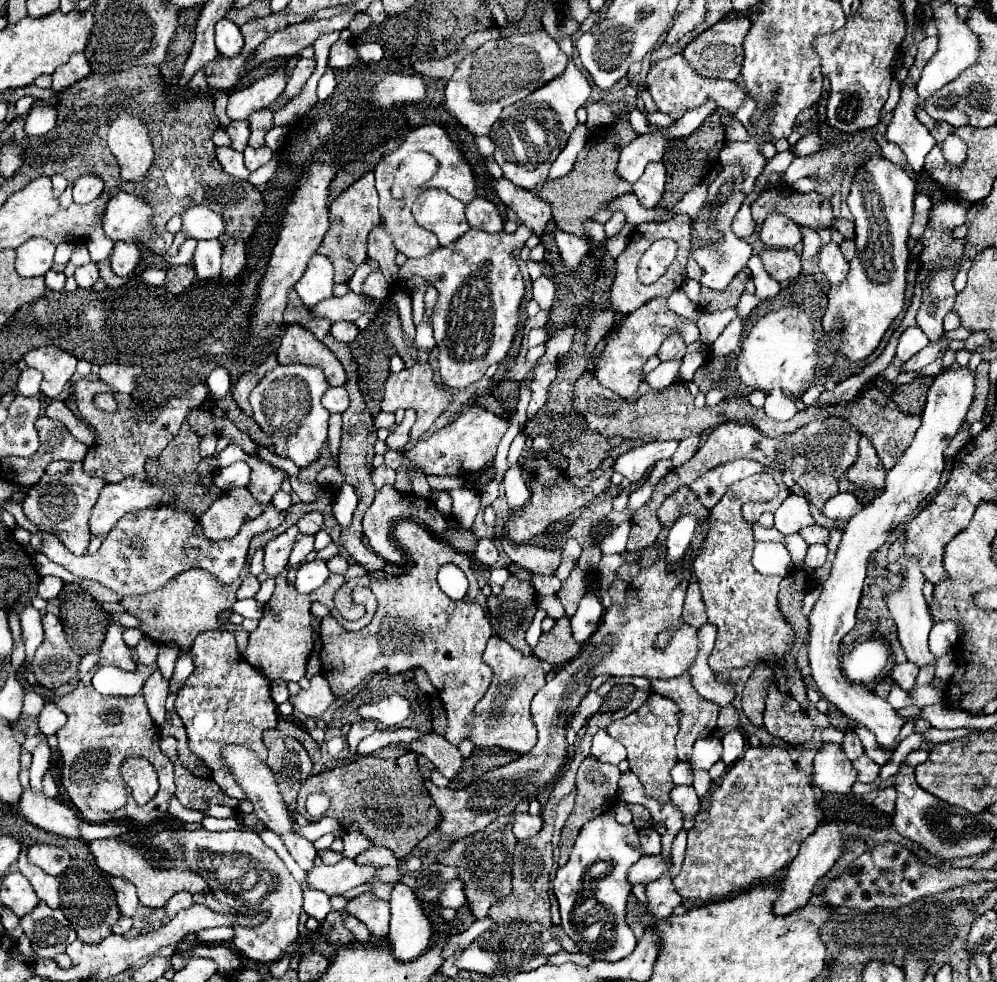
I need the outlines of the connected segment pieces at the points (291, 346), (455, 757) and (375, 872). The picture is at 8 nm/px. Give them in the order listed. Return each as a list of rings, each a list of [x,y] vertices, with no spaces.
[[[298,324],[288,326],[286,334],[282,336],[276,356],[278,356],[280,364],[298,362],[304,366],[322,368],[330,386],[344,386],[344,382],[346,382],[344,368],[336,360],[336,356],[322,342],[318,342],[312,332],[304,330]]]
[[[430,732],[430,734],[410,742],[408,752],[424,754],[436,766],[436,770],[440,770],[446,778],[454,778],[454,774],[458,772],[458,768],[462,764],[462,756],[460,756],[458,748],[436,732]]]
[[[342,858],[334,866],[318,864],[306,872],[308,884],[314,890],[326,892],[328,896],[350,892],[356,886],[378,878],[382,882],[398,882],[400,874],[396,868],[388,866],[372,866],[372,864],[356,864],[352,858]]]

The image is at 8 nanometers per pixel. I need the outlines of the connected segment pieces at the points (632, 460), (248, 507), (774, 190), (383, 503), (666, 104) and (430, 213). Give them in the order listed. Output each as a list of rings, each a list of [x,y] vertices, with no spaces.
[[[666,440],[666,442],[648,442],[644,446],[638,446],[622,456],[618,456],[614,464],[614,472],[620,472],[626,476],[632,484],[640,482],[644,478],[644,472],[654,466],[658,460],[672,458],[672,454],[678,448],[678,440]]]
[[[234,488],[224,492],[206,514],[200,518],[204,526],[204,534],[210,540],[232,538],[246,520],[260,516],[268,504],[260,504],[254,500],[248,488]]]
[[[772,186],[772,188],[766,188],[766,192],[752,204],[754,222],[760,226],[762,220],[764,220],[768,214],[772,214],[772,212],[784,214],[784,216],[788,216],[790,220],[794,220],[796,224],[808,226],[808,228],[812,228],[812,230],[832,228],[832,230],[838,230],[846,240],[854,238],[854,224],[852,224],[850,220],[836,220],[834,214],[832,214],[832,204],[830,204],[830,200],[828,200],[824,194],[818,194],[818,192],[800,194],[800,192],[796,192],[794,188],[788,188],[788,186]]]
[[[384,486],[384,488],[378,490],[372,506],[368,508],[368,512],[366,512],[364,518],[362,518],[364,536],[368,538],[370,548],[372,548],[380,558],[384,558],[384,560],[390,562],[390,564],[400,564],[400,562],[402,562],[402,550],[398,548],[398,544],[396,544],[394,538],[392,538],[392,528],[396,526],[396,522],[408,520],[408,518],[410,518],[412,522],[424,526],[426,530],[434,532],[434,534],[440,534],[440,532],[442,532],[444,528],[448,528],[448,524],[450,524],[448,516],[442,514],[432,500],[424,500],[424,498],[414,496],[414,494],[408,496],[408,494],[402,494],[402,492],[398,492],[398,490],[390,488],[390,486]]]
[[[674,54],[672,58],[660,60],[656,62],[646,78],[646,86],[650,96],[654,98],[656,106],[660,112],[666,112],[670,116],[674,116],[676,120],[682,118],[684,112],[702,106],[706,100],[716,102],[720,108],[736,112],[744,100],[748,98],[748,92],[744,88],[740,88],[736,82],[728,82],[728,80],[718,80],[718,78],[704,78],[700,74],[696,74],[686,62],[684,62],[684,54]]]
[[[436,188],[418,194],[412,214],[422,228],[430,230],[438,238],[440,246],[452,244],[470,228],[464,216],[464,204]]]

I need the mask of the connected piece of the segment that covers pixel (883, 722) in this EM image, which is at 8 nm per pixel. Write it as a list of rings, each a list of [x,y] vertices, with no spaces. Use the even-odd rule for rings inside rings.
[[[968,368],[958,370],[944,370],[938,374],[928,390],[928,402],[922,412],[922,424],[906,448],[904,456],[898,464],[888,470],[886,474],[886,488],[884,492],[866,504],[858,514],[854,514],[848,526],[842,532],[840,546],[836,550],[836,558],[832,560],[832,570],[828,580],[822,584],[822,594],[814,604],[808,622],[810,622],[810,638],[808,638],[808,658],[812,668],[812,678],[816,680],[818,690],[824,694],[828,702],[832,702],[840,712],[848,718],[864,724],[878,740],[878,744],[896,744],[900,730],[904,726],[904,718],[882,698],[872,696],[860,684],[852,684],[842,668],[838,658],[838,646],[844,634],[848,634],[856,624],[856,608],[862,594],[862,584],[866,578],[866,564],[872,552],[876,552],[884,542],[886,536],[930,494],[936,490],[940,482],[940,474],[944,470],[944,448],[956,436],[960,422],[966,418],[968,406],[972,404],[974,396],[974,372]]]

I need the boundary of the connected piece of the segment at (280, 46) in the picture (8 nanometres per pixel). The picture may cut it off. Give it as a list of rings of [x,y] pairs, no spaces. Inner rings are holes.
[[[348,10],[338,16],[332,16],[328,20],[316,20],[316,22],[302,22],[302,24],[292,24],[282,32],[272,34],[258,50],[256,56],[250,60],[254,64],[260,64],[264,60],[272,58],[290,58],[310,46],[318,36],[334,32],[334,30],[344,30],[348,28],[350,20],[356,16],[356,12]]]

